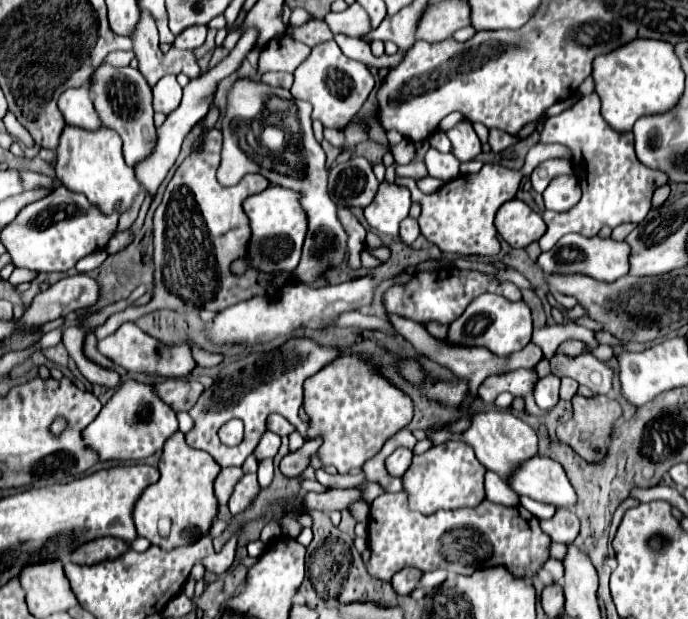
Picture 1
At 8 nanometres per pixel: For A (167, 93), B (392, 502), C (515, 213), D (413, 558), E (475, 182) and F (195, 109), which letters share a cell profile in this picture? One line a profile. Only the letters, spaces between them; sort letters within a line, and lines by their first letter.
A
B D
C
E
F

